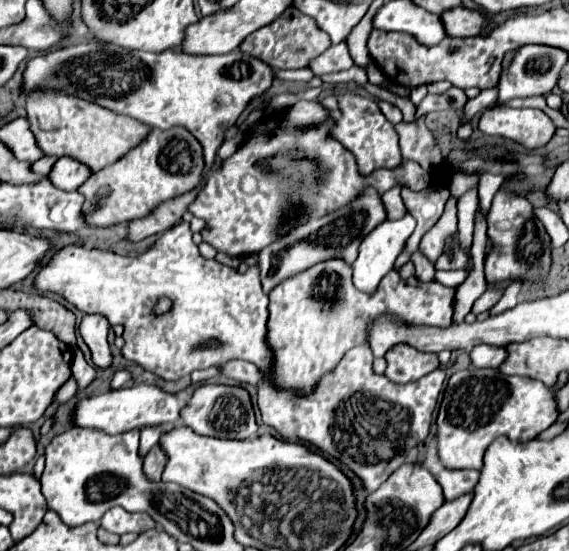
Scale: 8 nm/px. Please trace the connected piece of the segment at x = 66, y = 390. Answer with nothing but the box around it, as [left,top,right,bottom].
[57,378,77,404]

